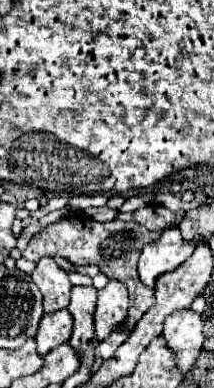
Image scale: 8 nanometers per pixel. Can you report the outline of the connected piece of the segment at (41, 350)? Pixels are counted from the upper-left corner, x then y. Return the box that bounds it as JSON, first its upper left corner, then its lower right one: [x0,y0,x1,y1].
[35,309,73,355]

